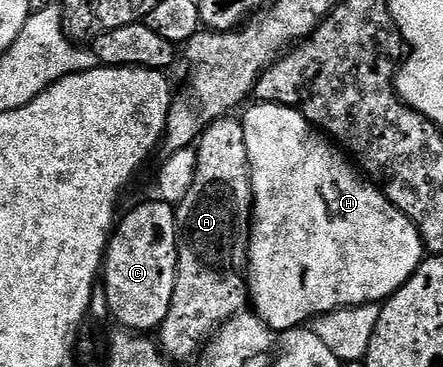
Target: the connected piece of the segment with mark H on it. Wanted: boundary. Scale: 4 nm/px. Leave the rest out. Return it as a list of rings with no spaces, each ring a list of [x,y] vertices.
[[[256,102],[254,106],[248,106],[241,115],[253,200],[253,222],[249,227],[249,303],[255,306],[254,314],[272,332],[287,333],[340,307],[382,304],[390,299],[411,280],[425,258],[423,239],[413,221],[388,201],[366,174],[299,111],[281,103]]]

